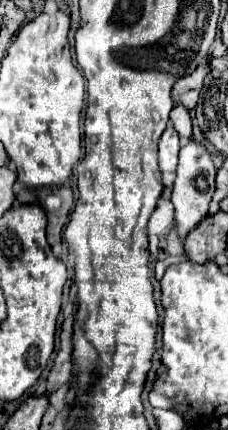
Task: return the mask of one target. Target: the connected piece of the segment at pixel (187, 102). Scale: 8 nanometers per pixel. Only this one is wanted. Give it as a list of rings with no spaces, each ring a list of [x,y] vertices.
[[[209,60],[205,64],[199,64],[197,70],[189,76],[183,76],[175,82],[173,86],[173,104],[175,106],[185,106],[187,110],[193,110],[195,104],[197,104],[197,98],[199,98],[199,92],[203,88],[203,78],[205,78],[205,72],[209,72]]]

